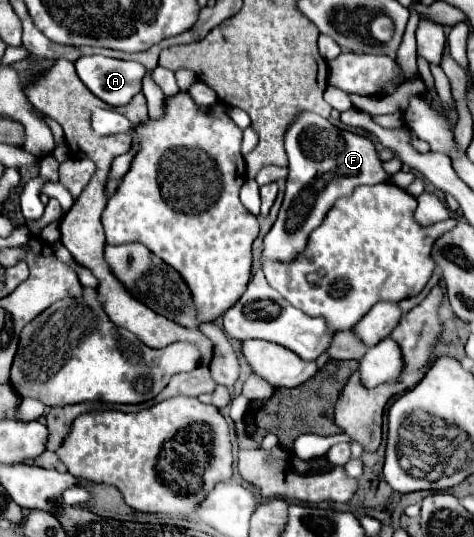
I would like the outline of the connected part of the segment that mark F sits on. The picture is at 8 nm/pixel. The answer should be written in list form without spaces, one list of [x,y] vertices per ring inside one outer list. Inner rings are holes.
[[[301,113],[285,133],[289,177],[277,221],[263,239],[261,263],[293,263],[307,245],[309,233],[321,225],[331,205],[359,185],[375,185],[387,179],[383,163],[369,137],[343,131],[315,113]]]

